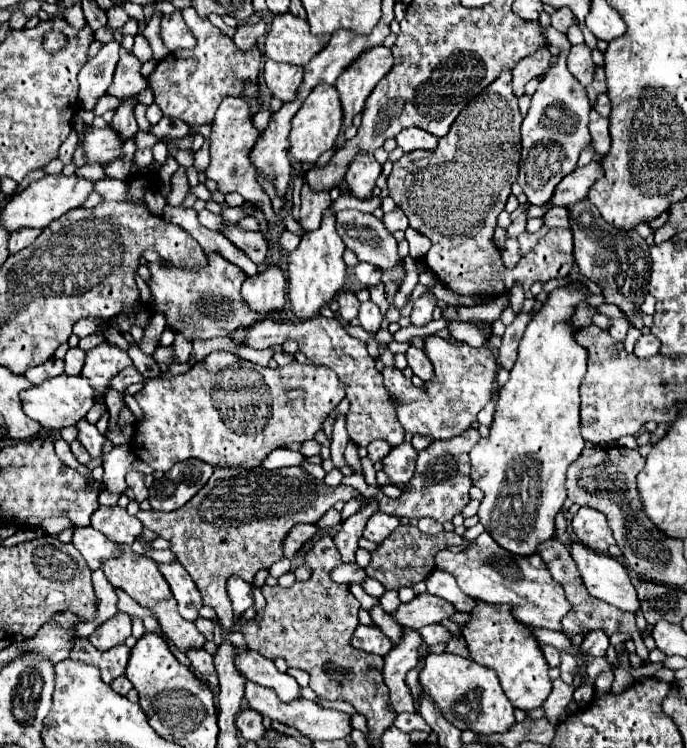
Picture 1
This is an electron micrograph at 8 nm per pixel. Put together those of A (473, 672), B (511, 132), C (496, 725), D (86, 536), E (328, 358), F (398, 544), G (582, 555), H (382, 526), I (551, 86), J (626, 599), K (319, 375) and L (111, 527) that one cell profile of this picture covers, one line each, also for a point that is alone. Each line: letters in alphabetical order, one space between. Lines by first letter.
A C
B
D
E
F
G J
H
I
K
L

